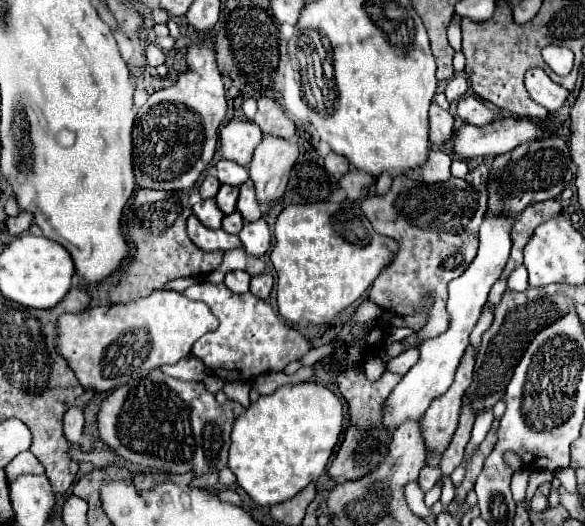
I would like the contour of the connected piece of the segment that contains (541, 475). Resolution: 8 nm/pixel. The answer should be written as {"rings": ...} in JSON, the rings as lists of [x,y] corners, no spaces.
{"rings":[[[531,470],[529,474],[529,484],[527,484],[527,500],[531,500],[535,488],[543,482],[549,482],[553,480],[553,472],[551,470]]]}

